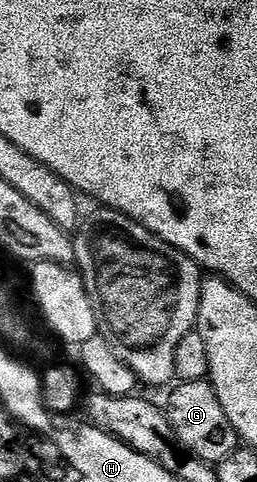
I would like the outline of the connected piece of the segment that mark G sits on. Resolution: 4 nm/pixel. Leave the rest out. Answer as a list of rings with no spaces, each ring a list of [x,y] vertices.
[[[207,380],[179,382],[171,390],[171,401],[165,404],[165,411],[171,428],[175,431],[175,439],[194,454],[197,460],[204,460],[209,465],[217,466],[225,462],[225,458],[239,451],[241,441],[237,430],[233,422],[229,422],[225,410],[221,410],[221,402],[210,382]]]

